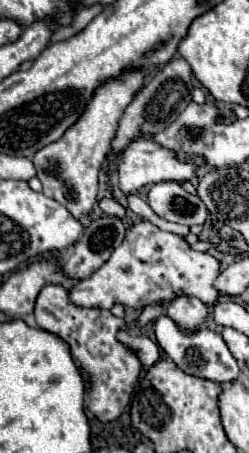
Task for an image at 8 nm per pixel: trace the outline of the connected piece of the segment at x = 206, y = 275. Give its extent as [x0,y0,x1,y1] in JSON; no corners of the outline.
[68,219,220,309]

